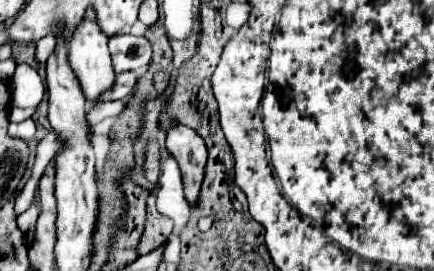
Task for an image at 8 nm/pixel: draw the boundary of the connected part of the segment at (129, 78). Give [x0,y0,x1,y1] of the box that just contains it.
[105,71,137,101]

